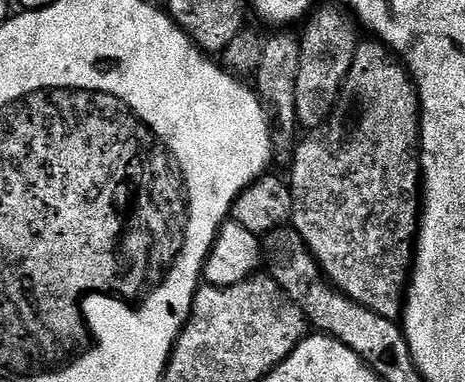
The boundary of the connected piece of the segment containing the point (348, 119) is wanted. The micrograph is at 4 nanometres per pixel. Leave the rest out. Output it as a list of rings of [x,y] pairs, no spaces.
[[[368,41],[372,43],[361,42],[356,48],[354,53],[354,61],[350,65],[350,73],[344,82],[340,84],[340,95],[336,98],[336,103],[332,107],[332,113],[328,116],[327,123],[322,127],[318,127],[307,132],[308,135],[304,140],[302,138],[295,144],[295,151],[292,153],[290,160],[290,167],[292,167],[292,179],[290,178],[290,188],[292,192],[292,217],[290,220],[290,226],[301,235],[302,241],[308,247],[308,252],[312,254],[316,259],[316,263],[320,268],[324,279],[332,285],[333,288],[340,291],[346,298],[352,299],[354,302],[359,303],[364,307],[368,307],[374,313],[380,315],[382,318],[388,318],[392,320],[399,320],[402,315],[402,304],[406,298],[406,284],[410,278],[410,268],[414,262],[414,244],[416,236],[418,234],[418,222],[422,214],[422,176],[420,173],[420,160],[418,158],[418,148],[420,145],[420,99],[416,95],[416,87],[412,84],[411,77],[408,76],[408,70],[404,68],[404,64],[400,62],[397,56],[393,55],[383,43],[379,41]]]

